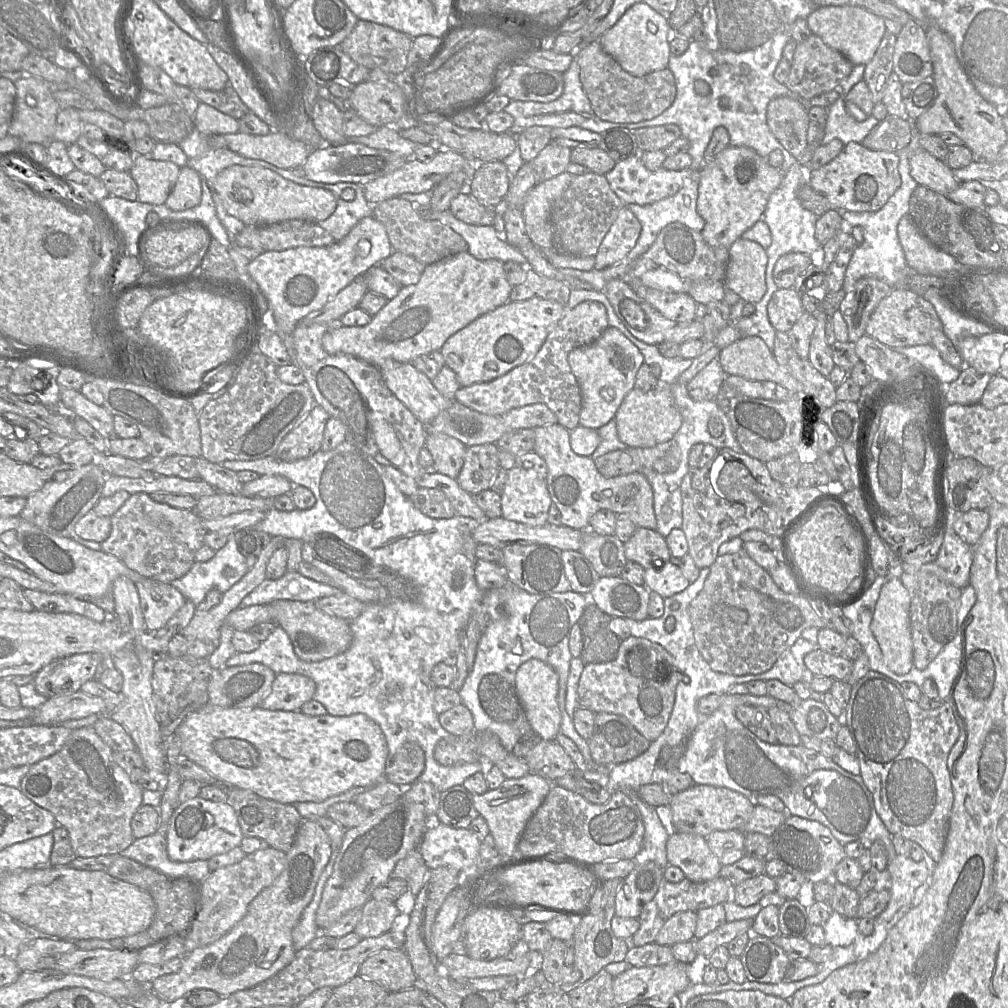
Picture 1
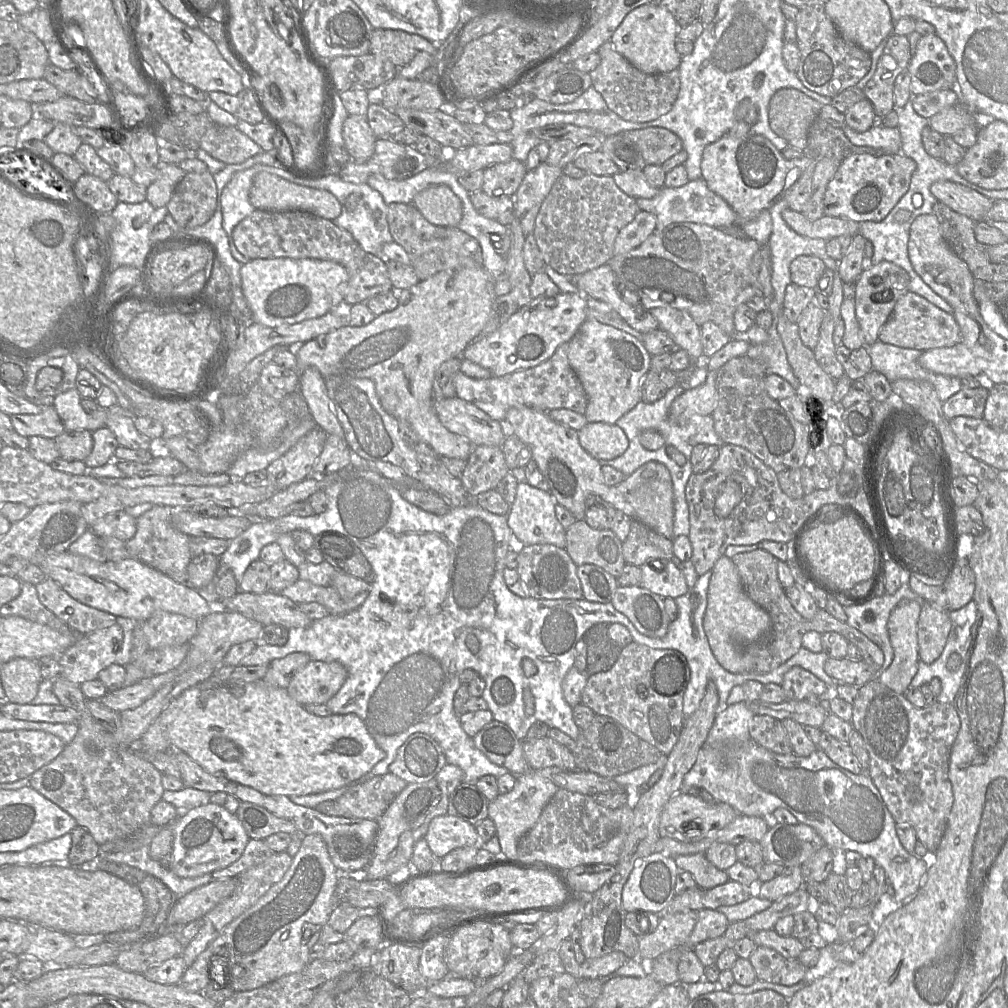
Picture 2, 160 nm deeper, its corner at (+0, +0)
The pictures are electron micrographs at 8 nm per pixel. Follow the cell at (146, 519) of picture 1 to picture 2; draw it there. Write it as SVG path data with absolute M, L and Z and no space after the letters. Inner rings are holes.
M154 505L136 518L137 531L126 541L126 549L131 558L155 568L178 583L187 583L187 567L192 560L190 536L177 530L171 521L172 510L162 505Z

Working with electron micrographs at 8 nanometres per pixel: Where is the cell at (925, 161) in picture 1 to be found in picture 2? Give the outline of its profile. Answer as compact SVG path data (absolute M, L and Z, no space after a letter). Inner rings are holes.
M936 181L930 186L930 191L939 202L975 222L986 221L987 213L994 201L951 181Z

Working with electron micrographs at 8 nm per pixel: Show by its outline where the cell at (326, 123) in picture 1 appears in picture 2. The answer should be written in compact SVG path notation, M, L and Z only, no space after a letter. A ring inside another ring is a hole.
M349 115L343 123L342 135L354 162L363 163L373 155L378 138L369 126L366 116Z

